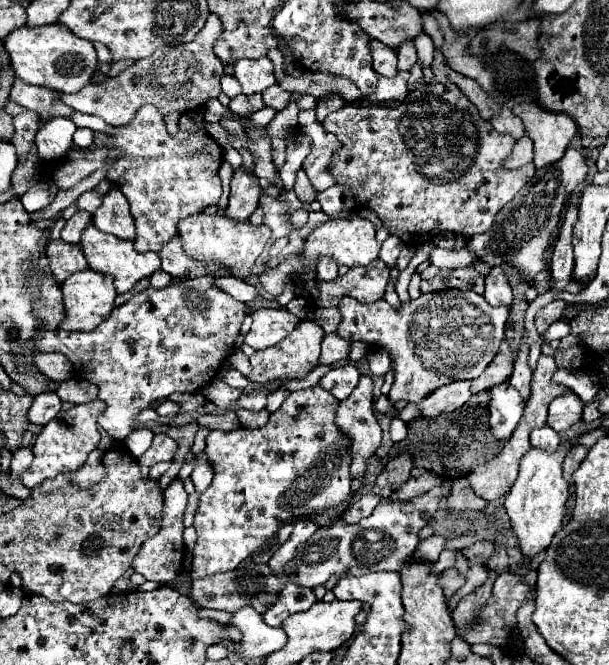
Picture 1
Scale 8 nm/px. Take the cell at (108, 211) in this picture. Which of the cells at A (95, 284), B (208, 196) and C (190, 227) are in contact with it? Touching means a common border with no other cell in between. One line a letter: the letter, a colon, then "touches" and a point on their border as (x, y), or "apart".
A: apart
B: touches (129, 207)
C: apart

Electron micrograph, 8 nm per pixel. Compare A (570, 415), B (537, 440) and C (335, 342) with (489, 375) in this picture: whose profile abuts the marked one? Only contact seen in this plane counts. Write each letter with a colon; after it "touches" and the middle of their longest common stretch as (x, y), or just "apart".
A: apart
B: apart
C: apart

